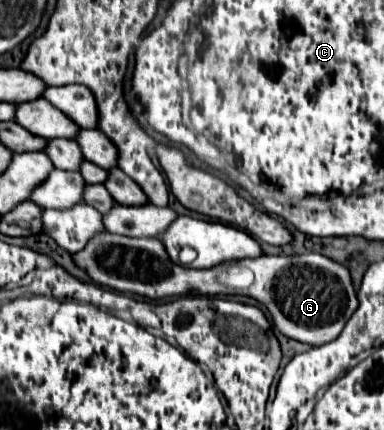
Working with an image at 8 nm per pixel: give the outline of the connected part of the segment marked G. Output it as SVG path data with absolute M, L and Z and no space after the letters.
M317 252L299 256L261 256L257 260L241 260L241 266L253 272L253 284L241 290L267 306L277 330L293 340L321 346L331 342L357 310L359 300L349 270Z

